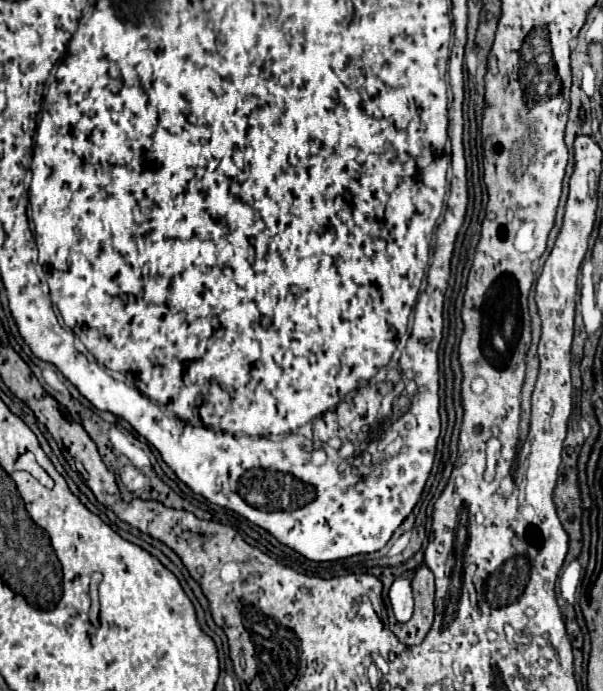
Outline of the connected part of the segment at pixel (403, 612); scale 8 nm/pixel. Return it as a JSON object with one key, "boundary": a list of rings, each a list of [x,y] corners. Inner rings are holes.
{"boundary":[[[405,572],[393,582],[393,586],[389,590],[389,600],[391,600],[391,606],[393,606],[397,620],[411,618],[411,608],[413,608],[411,582],[413,582],[413,572]]]}

